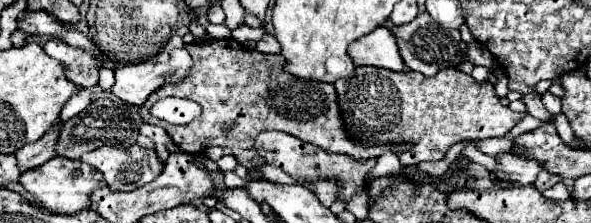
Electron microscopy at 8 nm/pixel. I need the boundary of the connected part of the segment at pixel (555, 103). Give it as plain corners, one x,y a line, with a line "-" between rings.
549,91
542,95
542,103
551,115
557,115
557,113
561,112
561,99
552,95

